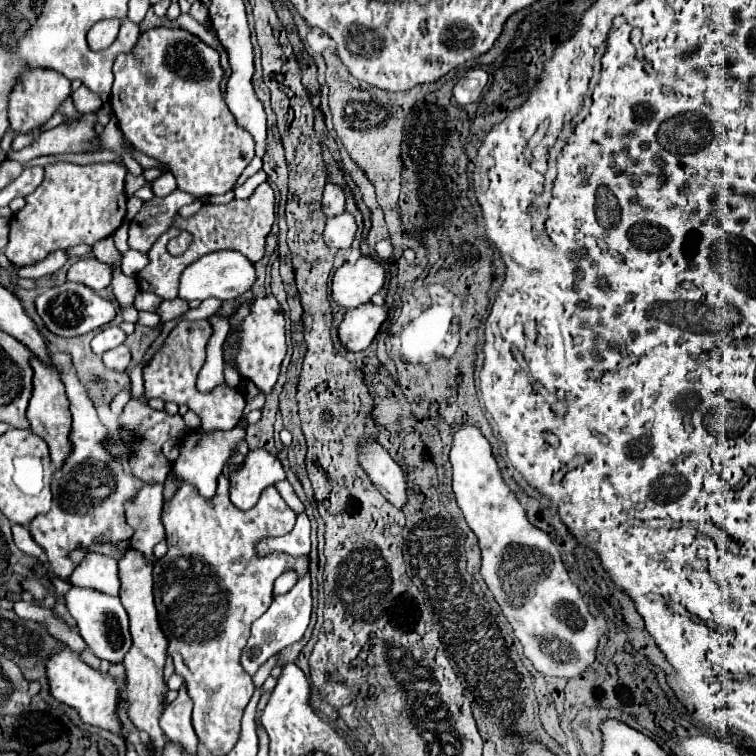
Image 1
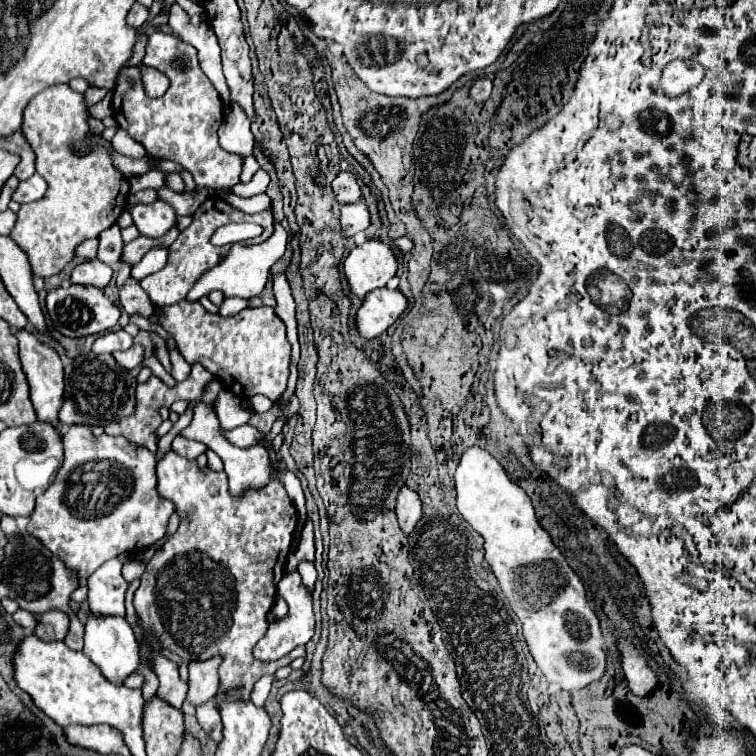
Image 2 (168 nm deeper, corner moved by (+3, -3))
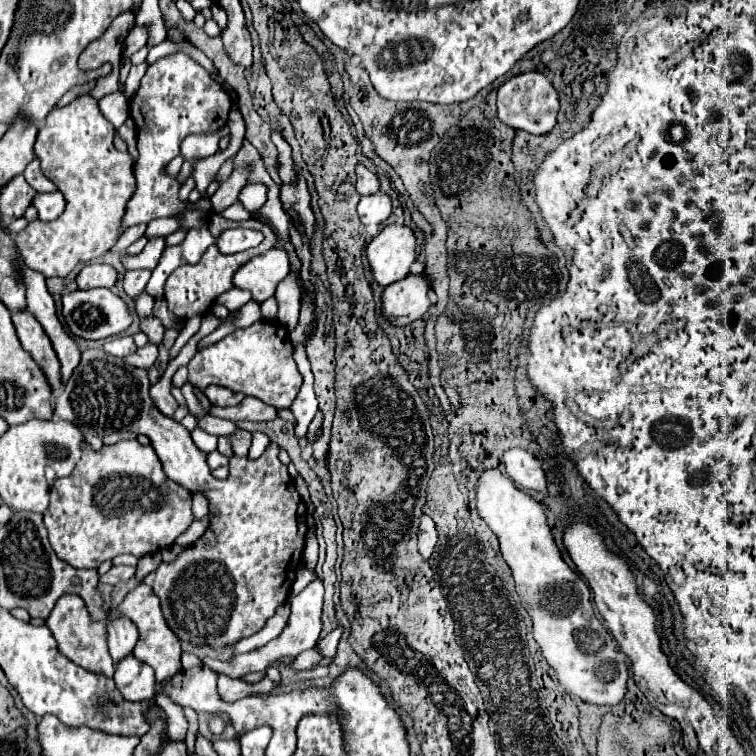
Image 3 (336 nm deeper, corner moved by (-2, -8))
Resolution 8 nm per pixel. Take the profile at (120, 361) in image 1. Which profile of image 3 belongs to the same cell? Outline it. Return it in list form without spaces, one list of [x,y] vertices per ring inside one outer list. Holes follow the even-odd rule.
[[[146,344],[146,346],[142,346],[142,348],[138,348],[134,354],[130,354],[130,356],[126,356],[124,360],[130,364],[130,366],[136,366],[136,368],[144,368],[144,370],[148,370],[154,362],[156,362],[156,358],[158,358],[158,348],[156,348],[156,344]]]

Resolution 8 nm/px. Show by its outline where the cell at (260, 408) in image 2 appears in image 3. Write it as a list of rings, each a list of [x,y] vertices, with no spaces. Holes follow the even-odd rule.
[[[296,348],[294,358],[298,362],[298,368],[304,376],[304,384],[296,396],[296,402],[290,406],[294,418],[296,418],[295,434],[296,436],[305,436],[312,418],[318,412],[318,400],[312,390],[312,372],[310,372],[310,362],[306,360],[306,354],[302,348]]]

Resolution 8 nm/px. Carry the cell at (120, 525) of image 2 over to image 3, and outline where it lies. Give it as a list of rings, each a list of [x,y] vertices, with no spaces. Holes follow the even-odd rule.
[[[86,440],[80,444],[82,456],[74,472],[56,480],[50,490],[50,506],[44,512],[44,524],[48,528],[50,544],[58,558],[74,568],[98,568],[102,562],[120,554],[132,554],[136,558],[152,552],[160,552],[176,540],[192,524],[192,496],[178,484],[172,484],[164,476],[162,464],[152,446],[142,446],[138,440],[124,440],[112,446],[94,450]]]

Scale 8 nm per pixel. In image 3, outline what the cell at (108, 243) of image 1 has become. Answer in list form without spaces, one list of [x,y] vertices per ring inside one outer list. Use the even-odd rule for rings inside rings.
[[[146,316],[146,318],[140,318],[140,330],[148,336],[150,342],[154,344],[160,344],[162,342],[162,336],[164,336],[164,326],[158,318],[154,316]]]

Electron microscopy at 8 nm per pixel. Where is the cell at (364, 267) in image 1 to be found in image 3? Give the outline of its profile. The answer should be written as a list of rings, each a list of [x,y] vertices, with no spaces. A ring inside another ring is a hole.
[[[390,224],[366,246],[366,258],[372,278],[386,288],[396,280],[408,276],[416,260],[416,238],[408,226]]]

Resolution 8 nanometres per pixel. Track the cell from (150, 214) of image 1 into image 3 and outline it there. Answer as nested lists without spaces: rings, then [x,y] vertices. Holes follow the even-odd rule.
[[[128,270],[124,274],[124,290],[128,296],[138,296],[150,278],[150,270]]]

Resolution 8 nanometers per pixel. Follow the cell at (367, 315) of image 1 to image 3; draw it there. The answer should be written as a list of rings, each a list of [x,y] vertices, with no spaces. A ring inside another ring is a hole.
[[[406,276],[404,280],[390,284],[382,292],[382,316],[392,326],[408,326],[422,318],[422,314],[430,308],[430,300],[426,296],[428,290],[430,282],[424,276]]]

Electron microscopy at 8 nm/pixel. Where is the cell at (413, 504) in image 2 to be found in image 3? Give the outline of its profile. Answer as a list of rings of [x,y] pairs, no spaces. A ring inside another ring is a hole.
[[[422,514],[420,524],[418,524],[418,552],[424,558],[430,558],[430,554],[434,552],[436,538],[438,538],[438,534],[436,534],[432,518],[428,514]]]

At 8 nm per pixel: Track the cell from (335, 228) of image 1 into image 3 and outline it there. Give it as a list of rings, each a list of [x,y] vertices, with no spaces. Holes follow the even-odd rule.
[[[376,192],[374,196],[362,196],[358,202],[358,216],[364,226],[382,224],[392,214],[390,196]]]

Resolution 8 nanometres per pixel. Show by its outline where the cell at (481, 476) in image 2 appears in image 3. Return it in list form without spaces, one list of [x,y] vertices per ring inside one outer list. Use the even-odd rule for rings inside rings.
[[[490,468],[482,470],[476,480],[476,512],[478,516],[488,524],[488,528],[496,534],[500,542],[500,554],[504,562],[512,570],[512,578],[516,582],[516,592],[522,600],[522,606],[532,618],[532,634],[538,642],[542,656],[546,662],[554,668],[560,684],[566,688],[568,694],[600,706],[614,706],[618,704],[626,694],[626,680],[628,680],[628,666],[624,660],[624,654],[616,650],[614,638],[610,638],[610,632],[602,626],[602,622],[594,616],[592,604],[590,604],[590,588],[580,578],[578,572],[574,572],[564,560],[562,554],[552,538],[552,532],[546,524],[546,516],[542,512],[542,506],[522,490],[514,486],[514,482],[504,476],[500,470]]]

